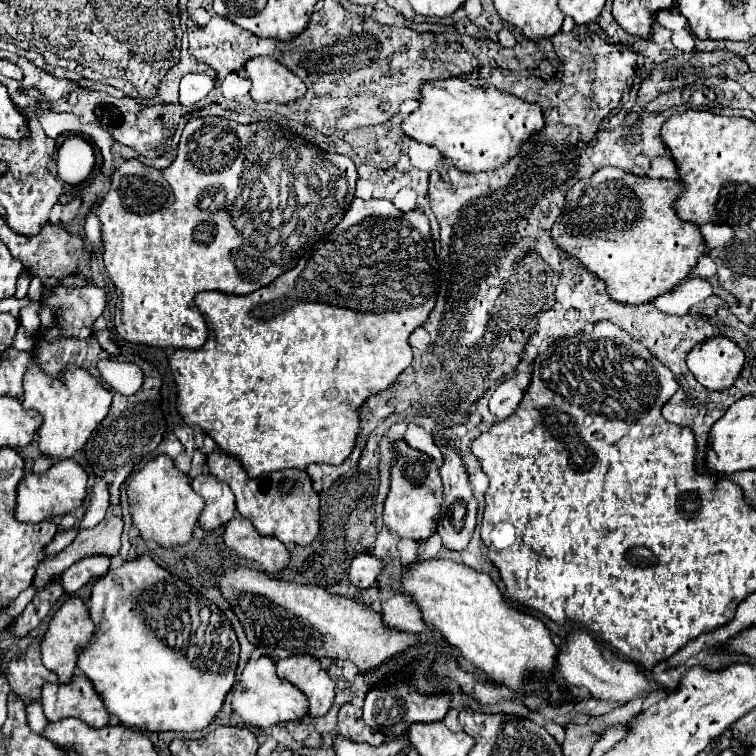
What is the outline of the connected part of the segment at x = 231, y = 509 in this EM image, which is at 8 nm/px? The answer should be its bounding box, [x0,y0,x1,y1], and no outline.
[191,474,235,530]

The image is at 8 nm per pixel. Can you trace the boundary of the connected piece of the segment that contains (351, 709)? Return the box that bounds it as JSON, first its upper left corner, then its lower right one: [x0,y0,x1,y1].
[337,704,367,742]

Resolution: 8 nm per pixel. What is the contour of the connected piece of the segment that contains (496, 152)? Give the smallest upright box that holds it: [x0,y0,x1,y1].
[403,78,545,172]

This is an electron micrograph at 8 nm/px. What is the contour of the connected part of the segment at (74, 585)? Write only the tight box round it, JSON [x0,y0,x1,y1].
[61,556,111,594]

